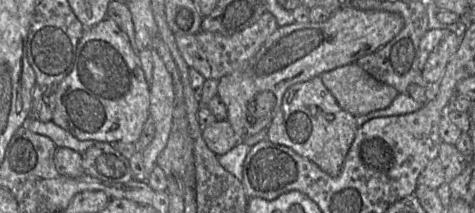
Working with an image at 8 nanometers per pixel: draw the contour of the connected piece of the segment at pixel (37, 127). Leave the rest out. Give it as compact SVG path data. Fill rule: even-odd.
M29 116L22 127L34 133L49 137L56 147L67 147L81 154L96 143L96 141L93 140L78 140L52 121L42 122L34 116Z

